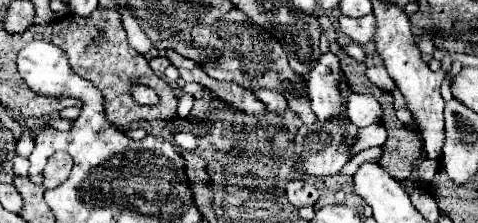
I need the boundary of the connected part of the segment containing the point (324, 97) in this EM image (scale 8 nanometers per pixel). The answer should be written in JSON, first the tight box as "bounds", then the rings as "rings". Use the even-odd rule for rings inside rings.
{"bounds":[308,52,342,120],"rings":[[[332,52],[320,54],[314,66],[308,72],[308,92],[312,100],[312,112],[318,120],[332,118],[334,114],[342,112],[340,92],[338,92],[338,74],[340,62]]]}

